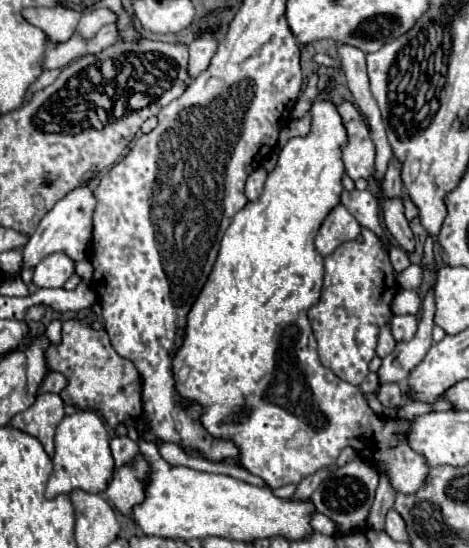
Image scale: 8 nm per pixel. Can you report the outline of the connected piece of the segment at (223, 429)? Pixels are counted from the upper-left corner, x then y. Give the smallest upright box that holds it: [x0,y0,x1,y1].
[172,102,428,494]

